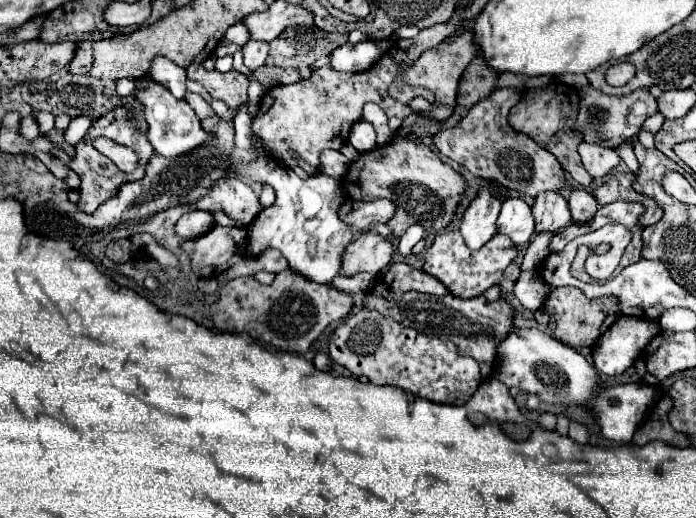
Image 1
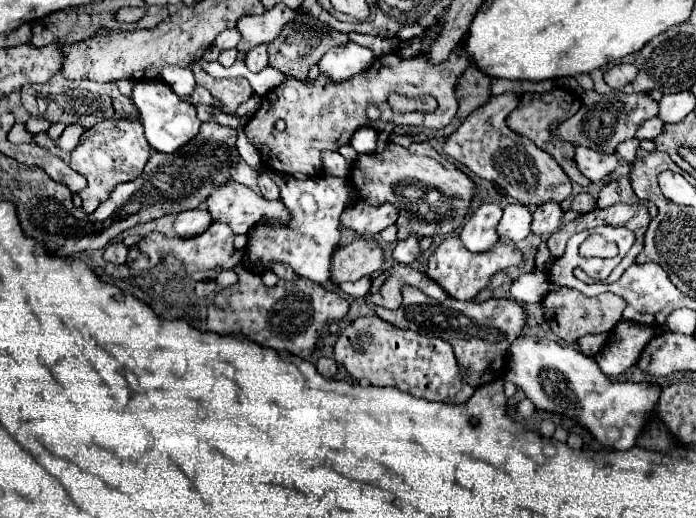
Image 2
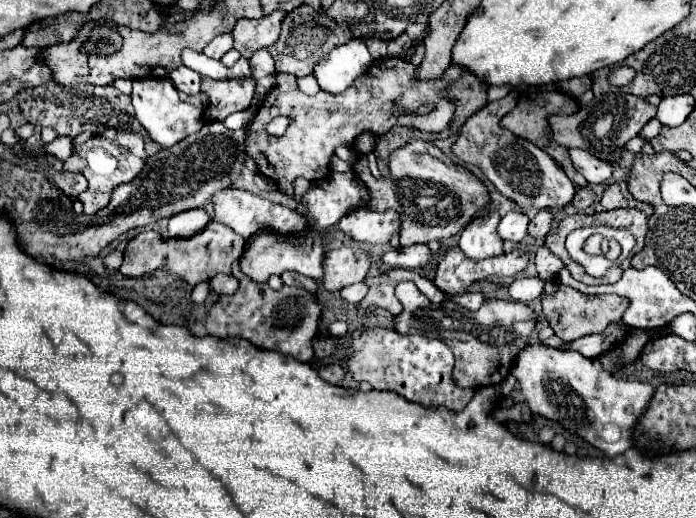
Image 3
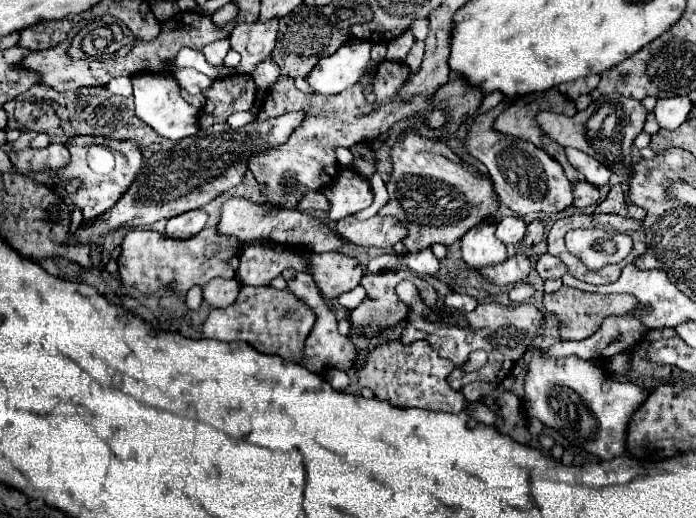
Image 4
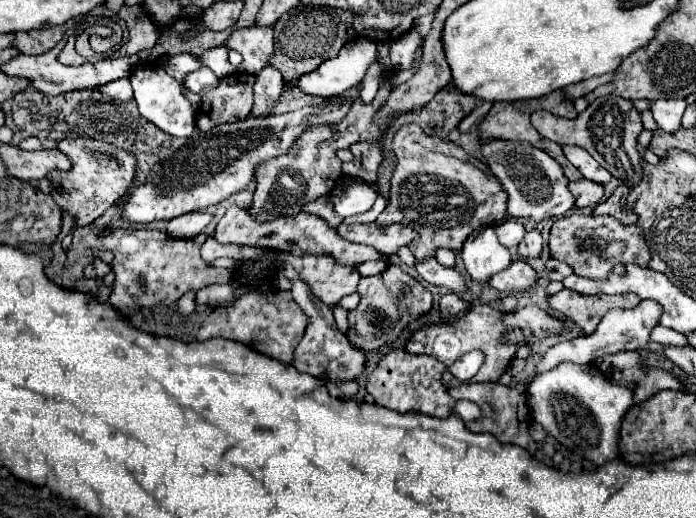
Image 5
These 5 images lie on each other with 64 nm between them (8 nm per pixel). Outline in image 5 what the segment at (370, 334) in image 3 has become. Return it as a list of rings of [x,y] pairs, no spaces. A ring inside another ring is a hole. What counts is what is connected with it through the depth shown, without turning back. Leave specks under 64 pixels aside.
[[[392,350],[386,354],[378,368],[370,372],[366,390],[374,396],[378,406],[390,408],[394,412],[406,414],[406,412],[418,412],[418,414],[428,414],[436,418],[448,418],[452,414],[452,408],[456,400],[452,400],[442,386],[442,372],[444,366],[430,356],[414,356],[408,354],[406,350]]]

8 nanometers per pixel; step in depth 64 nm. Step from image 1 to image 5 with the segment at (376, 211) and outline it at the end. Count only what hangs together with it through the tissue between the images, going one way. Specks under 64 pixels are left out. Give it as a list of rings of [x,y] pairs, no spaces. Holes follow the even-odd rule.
[[[376,222],[372,224],[340,224],[338,234],[356,244],[366,244],[380,250],[386,256],[394,256],[398,248],[408,246],[418,238],[418,232],[404,224],[392,224],[388,228],[380,228]]]

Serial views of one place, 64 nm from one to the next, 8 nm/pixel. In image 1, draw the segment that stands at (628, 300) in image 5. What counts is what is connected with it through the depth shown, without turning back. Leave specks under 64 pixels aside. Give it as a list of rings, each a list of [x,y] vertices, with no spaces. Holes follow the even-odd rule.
[[[568,286],[554,288],[550,292],[544,308],[550,314],[548,328],[552,330],[554,338],[558,338],[560,342],[566,342],[572,348],[576,348],[576,346],[594,346],[594,342],[620,316],[620,308],[618,308],[618,300],[616,298],[596,298],[596,300],[588,300],[578,288],[568,288]]]

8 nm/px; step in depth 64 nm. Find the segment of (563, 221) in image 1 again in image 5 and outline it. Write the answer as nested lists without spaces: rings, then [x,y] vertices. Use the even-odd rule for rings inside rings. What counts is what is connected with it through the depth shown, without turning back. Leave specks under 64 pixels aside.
[[[532,230],[524,236],[522,244],[518,246],[518,258],[526,260],[526,258],[538,258],[542,252],[542,236],[538,230]]]

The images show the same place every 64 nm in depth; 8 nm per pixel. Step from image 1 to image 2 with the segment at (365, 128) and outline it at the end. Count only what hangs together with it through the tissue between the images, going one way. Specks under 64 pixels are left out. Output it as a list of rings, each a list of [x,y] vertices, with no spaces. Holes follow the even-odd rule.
[[[362,128],[360,132],[354,134],[350,144],[358,154],[372,154],[376,150],[376,140],[378,140],[378,134],[372,128]]]

